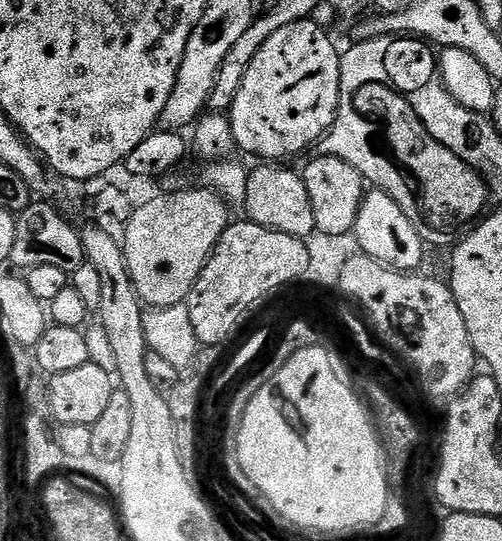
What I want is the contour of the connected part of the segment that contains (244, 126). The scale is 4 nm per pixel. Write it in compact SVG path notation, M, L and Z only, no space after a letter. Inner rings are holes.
M314 19L293 21L280 27L266 43L256 51L248 71L244 71L244 83L236 91L236 99L228 111L234 144L239 150L251 153L258 159L278 163L281 157L294 157L309 145L317 146L332 127L338 110L340 95L340 49L330 42L330 37L314 22Z

